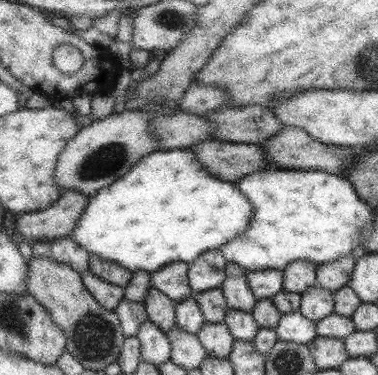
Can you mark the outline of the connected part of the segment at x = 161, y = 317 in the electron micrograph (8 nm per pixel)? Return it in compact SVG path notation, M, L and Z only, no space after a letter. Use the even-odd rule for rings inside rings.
M152 288L144 299L150 320L166 334L178 325L176 320L177 302L161 290Z

